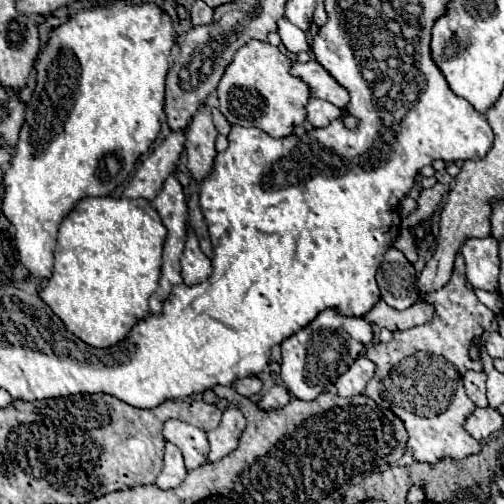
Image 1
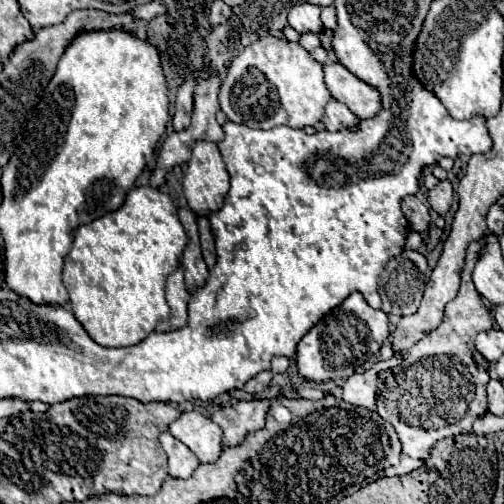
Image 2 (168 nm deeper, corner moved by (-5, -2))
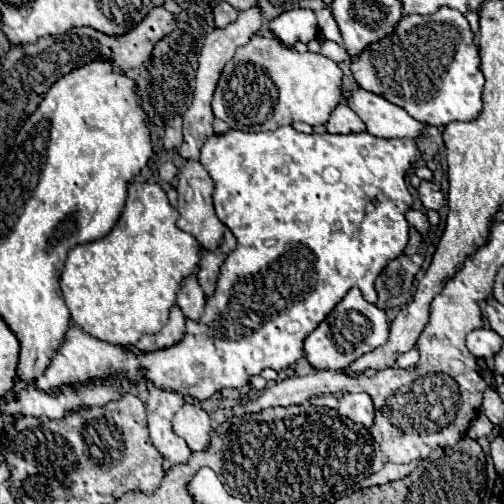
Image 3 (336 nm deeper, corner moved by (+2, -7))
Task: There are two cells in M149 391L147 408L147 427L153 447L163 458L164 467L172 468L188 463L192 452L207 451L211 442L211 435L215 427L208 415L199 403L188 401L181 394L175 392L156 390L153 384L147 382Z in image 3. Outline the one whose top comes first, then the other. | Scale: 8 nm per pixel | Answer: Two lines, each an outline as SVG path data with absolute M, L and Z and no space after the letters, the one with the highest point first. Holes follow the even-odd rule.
M147 382L149 391L147 408L147 427L153 447L163 458L164 467L172 468L188 463L192 456L184 439L174 434L172 421L174 414L184 405L187 399L175 392L156 390Z
M187 400L174 414L172 430L175 435L184 439L190 451L207 451L215 427L215 423L210 423L212 419L199 403Z

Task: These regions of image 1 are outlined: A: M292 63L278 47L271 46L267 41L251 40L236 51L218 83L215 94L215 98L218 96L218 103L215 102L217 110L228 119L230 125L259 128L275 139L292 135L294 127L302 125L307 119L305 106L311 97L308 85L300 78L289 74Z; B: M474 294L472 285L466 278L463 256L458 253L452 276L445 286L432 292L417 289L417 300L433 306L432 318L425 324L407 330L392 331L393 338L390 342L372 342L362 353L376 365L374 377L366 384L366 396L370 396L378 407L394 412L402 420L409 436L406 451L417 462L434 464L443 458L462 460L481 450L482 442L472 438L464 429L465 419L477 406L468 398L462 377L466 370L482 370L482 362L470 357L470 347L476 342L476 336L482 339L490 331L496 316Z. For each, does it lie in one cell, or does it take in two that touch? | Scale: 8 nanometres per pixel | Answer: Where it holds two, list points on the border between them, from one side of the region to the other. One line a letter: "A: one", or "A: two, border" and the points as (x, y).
A: one
B: one

